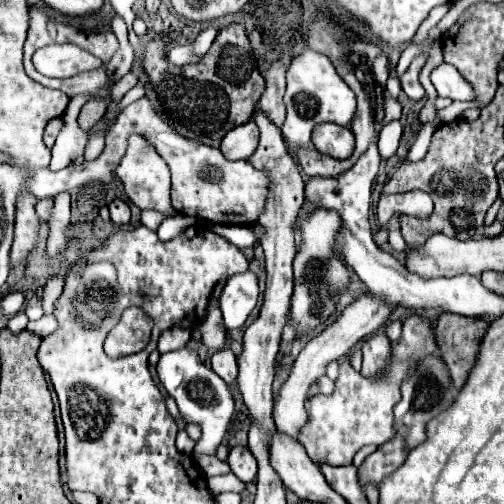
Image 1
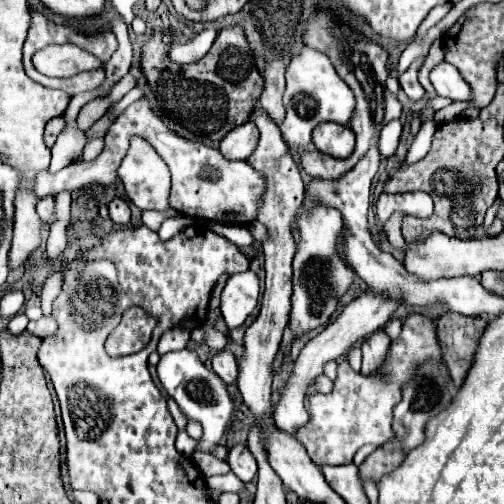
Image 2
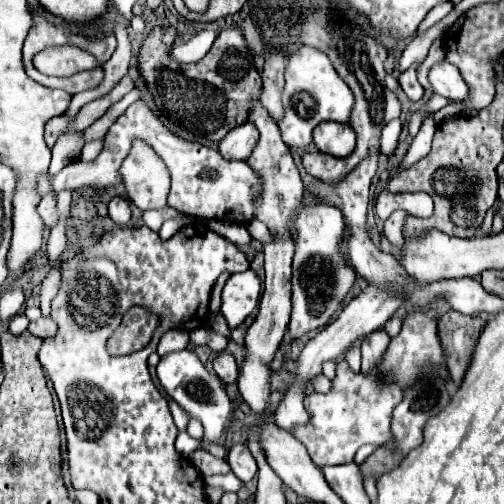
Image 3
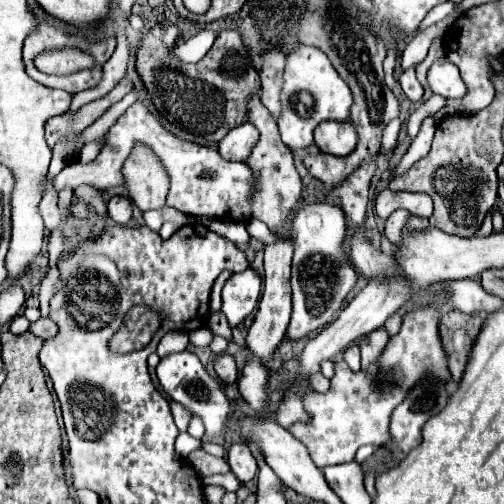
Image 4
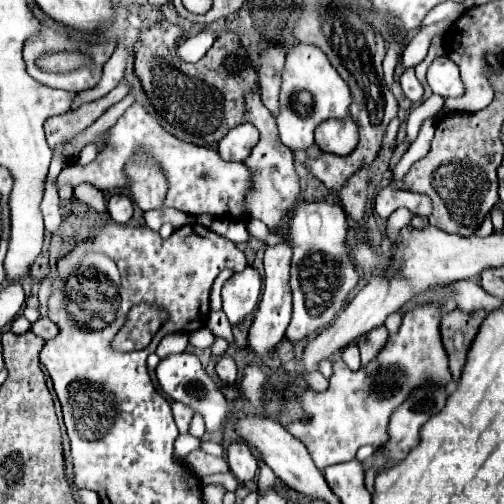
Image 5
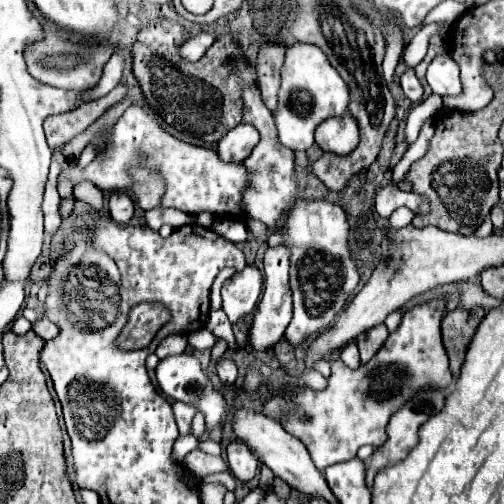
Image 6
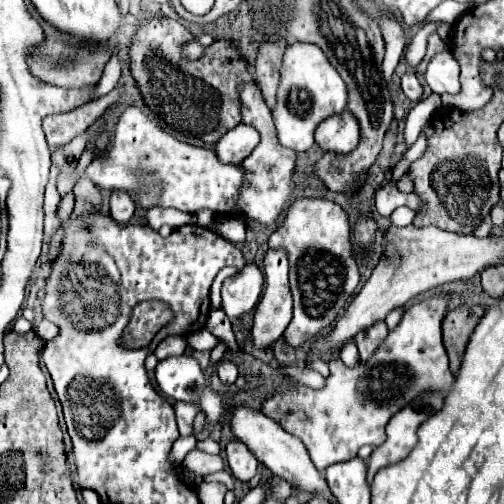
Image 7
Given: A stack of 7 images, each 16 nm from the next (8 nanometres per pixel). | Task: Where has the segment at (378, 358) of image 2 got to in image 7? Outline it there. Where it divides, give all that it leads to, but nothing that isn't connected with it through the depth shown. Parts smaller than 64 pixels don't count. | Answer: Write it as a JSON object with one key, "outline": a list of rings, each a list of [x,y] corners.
{"outline":[[[380,322],[380,324],[372,324],[372,328],[368,328],[368,332],[360,332],[360,336],[354,336],[352,342],[358,346],[360,360],[368,360],[386,334],[388,334],[386,322]]]}

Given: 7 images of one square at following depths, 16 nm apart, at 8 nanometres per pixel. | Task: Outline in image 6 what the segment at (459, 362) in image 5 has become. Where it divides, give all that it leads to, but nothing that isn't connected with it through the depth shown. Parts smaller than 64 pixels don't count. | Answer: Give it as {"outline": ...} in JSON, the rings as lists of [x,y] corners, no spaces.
{"outline":[[[456,308],[452,312],[448,312],[442,320],[442,340],[444,340],[444,348],[448,352],[450,358],[450,370],[454,374],[454,378],[458,376],[458,370],[462,366],[464,360],[464,352],[468,346],[468,340],[472,338],[476,326],[480,324],[480,320],[484,318],[484,308],[472,308],[472,312],[464,310],[464,308]]]}

